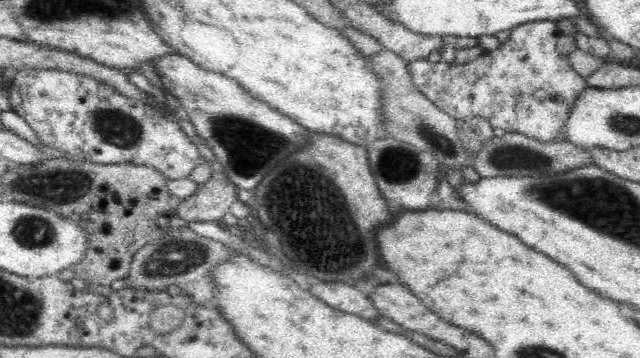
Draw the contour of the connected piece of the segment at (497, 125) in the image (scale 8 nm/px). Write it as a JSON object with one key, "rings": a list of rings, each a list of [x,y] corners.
{"rings":[[[531,21],[514,26],[510,39],[501,43],[494,51],[484,51],[472,62],[458,65],[455,62],[432,63],[429,59],[418,59],[407,63],[414,85],[442,111],[455,120],[468,121],[472,117],[483,117],[497,132],[521,133],[540,141],[564,140],[564,125],[574,109],[578,95],[587,89],[586,78],[581,76],[568,62],[567,55],[558,51],[556,44],[560,36],[555,21]]]}

